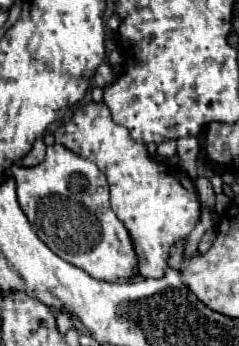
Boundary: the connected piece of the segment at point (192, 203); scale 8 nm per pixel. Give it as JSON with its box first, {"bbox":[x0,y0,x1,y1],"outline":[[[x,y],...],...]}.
{"bbox":[55,102,201,278],"outline":[[[89,102],[77,108],[69,122],[57,126],[55,142],[87,160],[93,160],[107,176],[111,208],[129,230],[139,254],[139,276],[161,278],[167,270],[169,248],[189,236],[201,216],[201,204],[193,180],[179,166],[155,162],[145,144],[135,142],[125,126],[113,122],[111,112],[103,102]]]}

